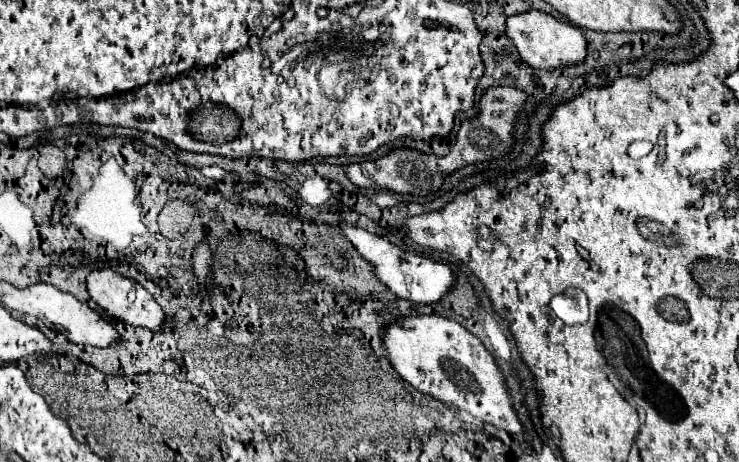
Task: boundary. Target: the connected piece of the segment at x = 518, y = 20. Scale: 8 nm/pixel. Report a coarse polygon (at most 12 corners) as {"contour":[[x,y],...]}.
{"contour":[[544,11],[508,17],[520,57],[552,71],[586,59],[578,27]]}

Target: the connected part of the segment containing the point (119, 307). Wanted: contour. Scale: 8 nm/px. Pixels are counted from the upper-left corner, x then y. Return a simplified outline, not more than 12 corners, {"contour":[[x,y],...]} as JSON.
{"contour":[[112,269],[92,271],[86,287],[108,317],[160,331],[156,299]]}

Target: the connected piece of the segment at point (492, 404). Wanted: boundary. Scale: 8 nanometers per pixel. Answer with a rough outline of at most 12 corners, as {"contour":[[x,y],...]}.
{"contour":[[400,317],[392,367],[418,391],[524,433],[494,355],[458,321]]}

